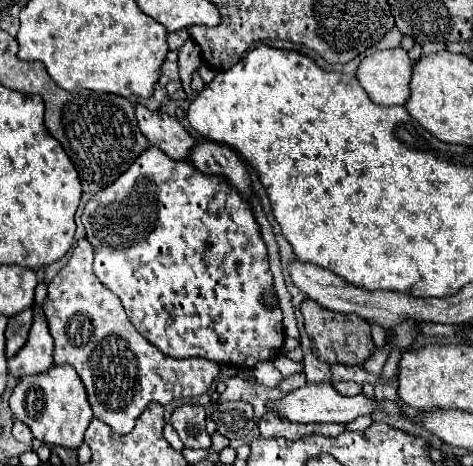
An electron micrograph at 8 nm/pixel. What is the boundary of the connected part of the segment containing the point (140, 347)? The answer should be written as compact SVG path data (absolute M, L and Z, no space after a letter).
M87 238L75 242L69 262L49 282L47 290L43 312L55 340L55 364L69 364L77 370L87 388L93 416L109 424L117 434L131 432L149 402L165 406L173 400L201 396L221 376L219 364L201 358L169 358L135 330L117 296L97 280Z

